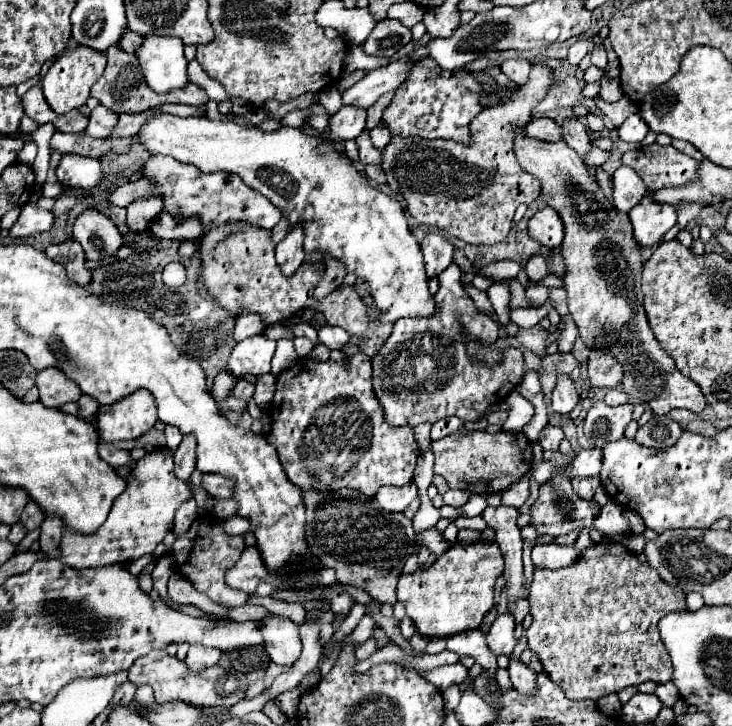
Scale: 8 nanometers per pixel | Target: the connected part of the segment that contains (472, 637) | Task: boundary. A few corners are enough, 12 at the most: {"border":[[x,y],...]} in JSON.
{"border":[[463,631],[447,639],[447,649],[471,655],[497,687],[497,659],[481,631]]}

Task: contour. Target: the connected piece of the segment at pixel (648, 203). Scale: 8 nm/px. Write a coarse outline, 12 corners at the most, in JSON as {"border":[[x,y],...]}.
{"border":[[649,195],[629,211],[639,245],[653,247],[677,223],[673,205]]}

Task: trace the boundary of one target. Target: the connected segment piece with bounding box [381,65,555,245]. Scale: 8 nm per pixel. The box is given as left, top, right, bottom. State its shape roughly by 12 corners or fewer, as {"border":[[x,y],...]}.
{"border":[[547,65],[471,121],[473,145],[393,137],[383,171],[411,217],[501,243],[539,181],[511,153]]}

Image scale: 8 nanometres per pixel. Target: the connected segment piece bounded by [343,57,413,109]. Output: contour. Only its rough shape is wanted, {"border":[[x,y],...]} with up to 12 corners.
{"border":[[407,57],[369,71],[343,91],[343,105],[369,109],[407,79]]}

